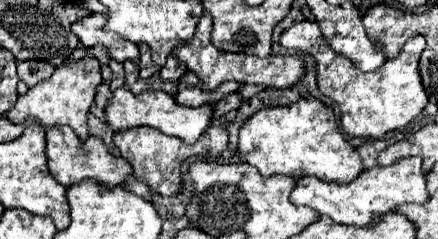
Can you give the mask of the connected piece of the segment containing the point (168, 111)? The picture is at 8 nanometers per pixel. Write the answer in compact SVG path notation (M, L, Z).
M118 88L114 90L112 96L112 104L108 104L106 108L106 118L108 124L118 132L118 130L128 130L128 128L138 128L138 126L150 126L156 128L168 136L176 136L180 140L184 140L186 144L194 144L200 134L210 126L212 122L212 114L214 114L214 106L212 104L202 104L198 108L188 108L182 106L174 100L174 96L162 92L162 90L146 90L138 96L134 96L128 88Z

